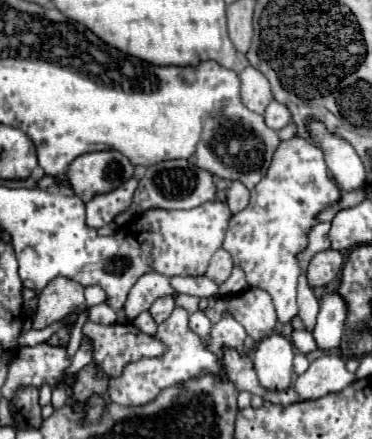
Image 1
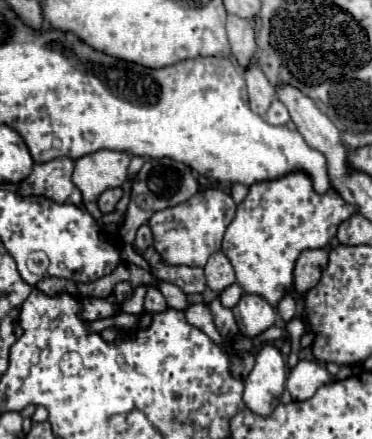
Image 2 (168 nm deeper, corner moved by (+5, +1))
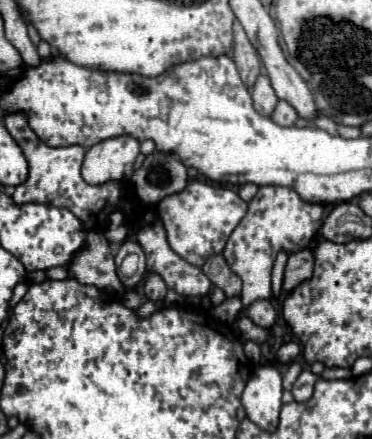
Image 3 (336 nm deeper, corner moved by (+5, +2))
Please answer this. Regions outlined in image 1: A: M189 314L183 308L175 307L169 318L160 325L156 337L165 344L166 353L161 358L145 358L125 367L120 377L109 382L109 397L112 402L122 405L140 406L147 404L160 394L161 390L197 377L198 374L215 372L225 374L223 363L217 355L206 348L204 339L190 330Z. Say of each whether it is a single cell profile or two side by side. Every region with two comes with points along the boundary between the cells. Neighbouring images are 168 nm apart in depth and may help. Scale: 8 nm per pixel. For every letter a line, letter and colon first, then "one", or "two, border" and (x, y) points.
A: one

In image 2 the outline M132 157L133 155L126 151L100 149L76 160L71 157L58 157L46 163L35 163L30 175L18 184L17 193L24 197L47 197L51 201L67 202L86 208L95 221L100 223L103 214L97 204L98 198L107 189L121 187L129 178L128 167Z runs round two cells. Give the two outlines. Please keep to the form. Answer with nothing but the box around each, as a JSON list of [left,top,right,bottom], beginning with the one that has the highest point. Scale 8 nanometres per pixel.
[[72,149,133,222],[17,157,84,208]]

